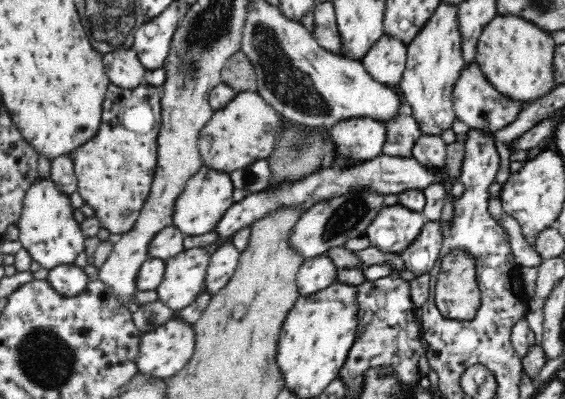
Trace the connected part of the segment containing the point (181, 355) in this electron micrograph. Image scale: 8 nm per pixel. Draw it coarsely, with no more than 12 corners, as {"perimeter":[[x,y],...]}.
{"perimeter":[[173,315],[141,333],[138,372],[163,379],[192,358],[196,329]]}

